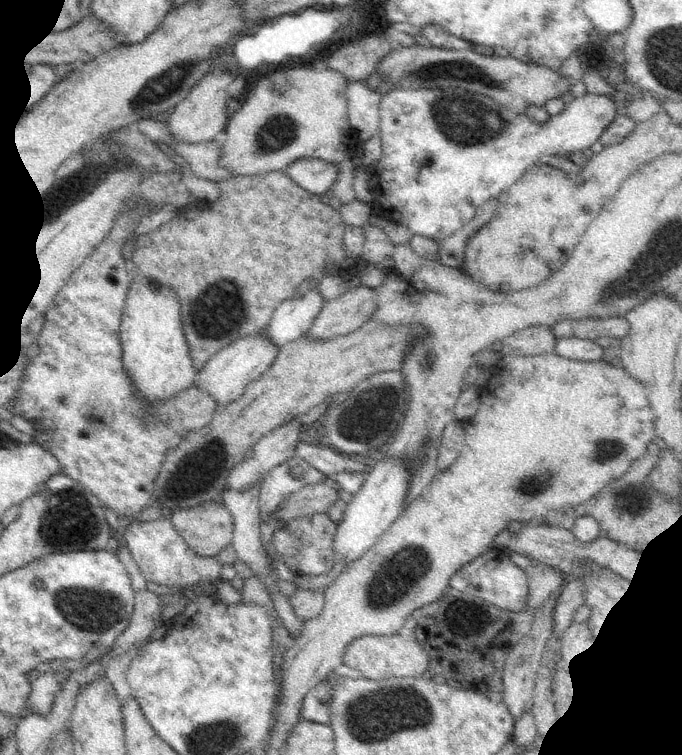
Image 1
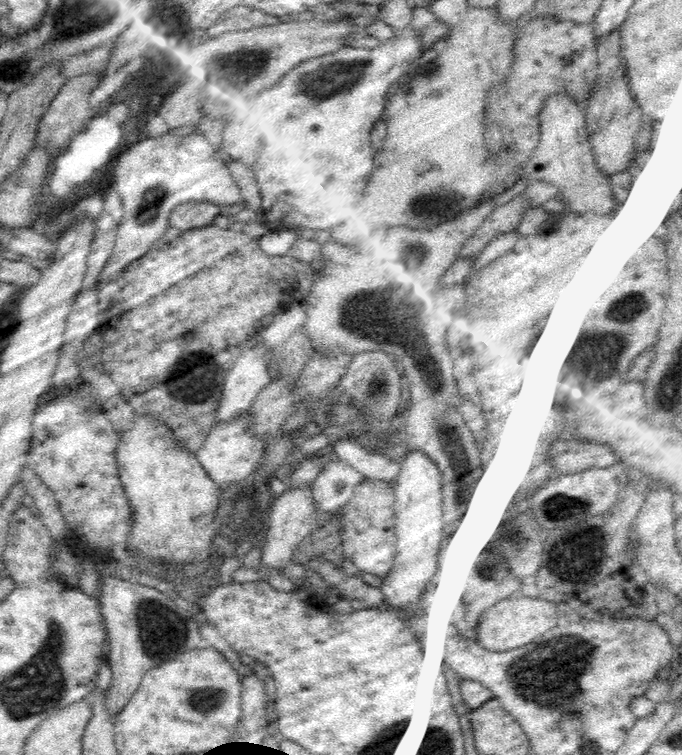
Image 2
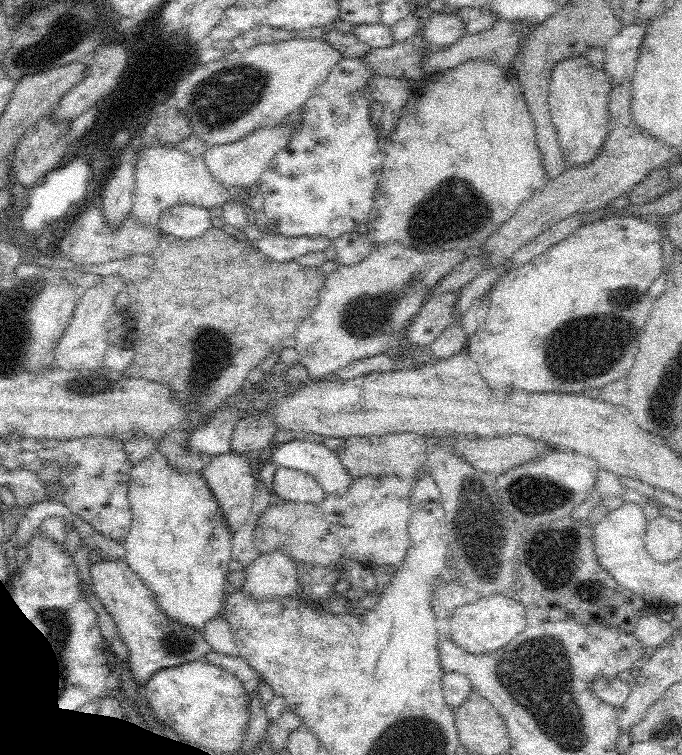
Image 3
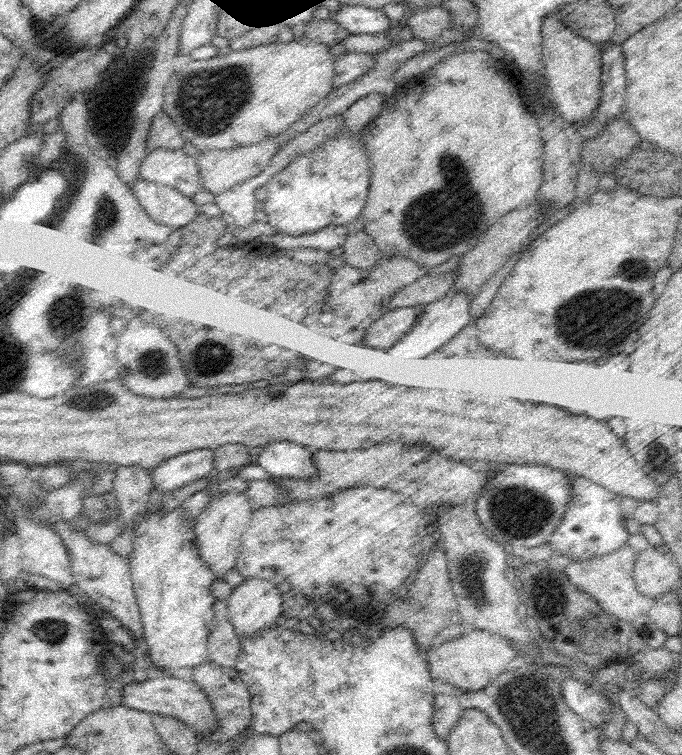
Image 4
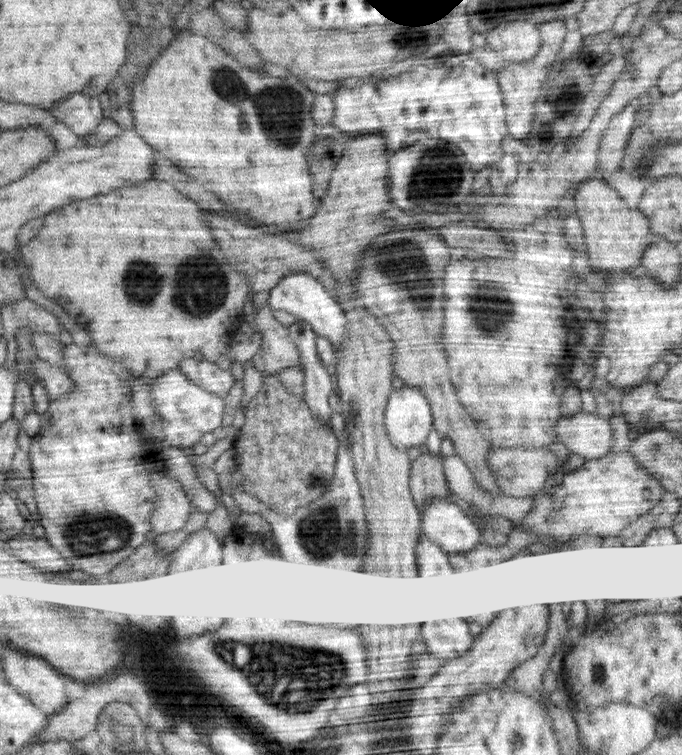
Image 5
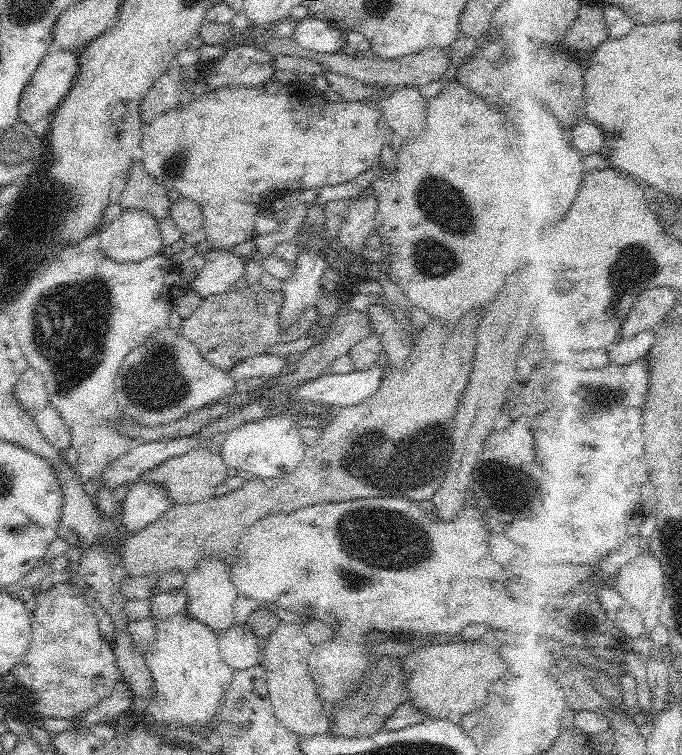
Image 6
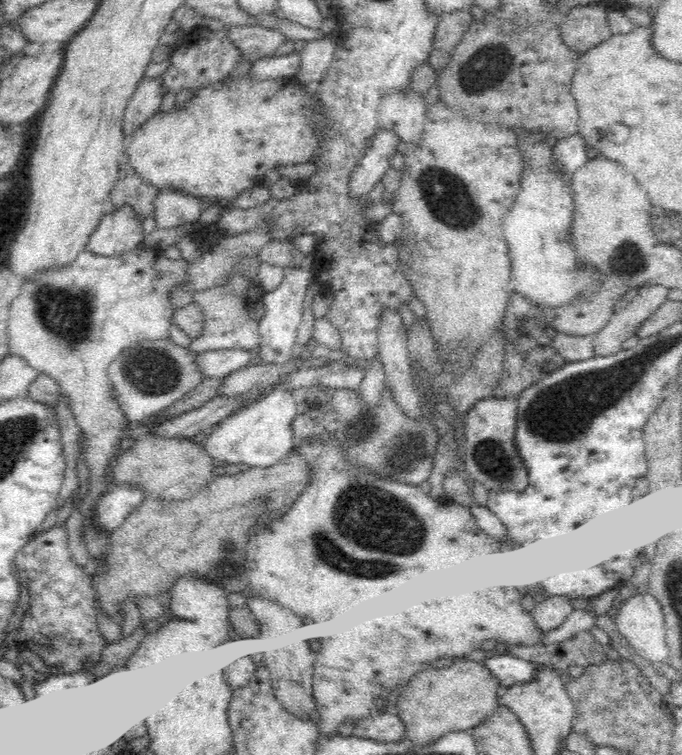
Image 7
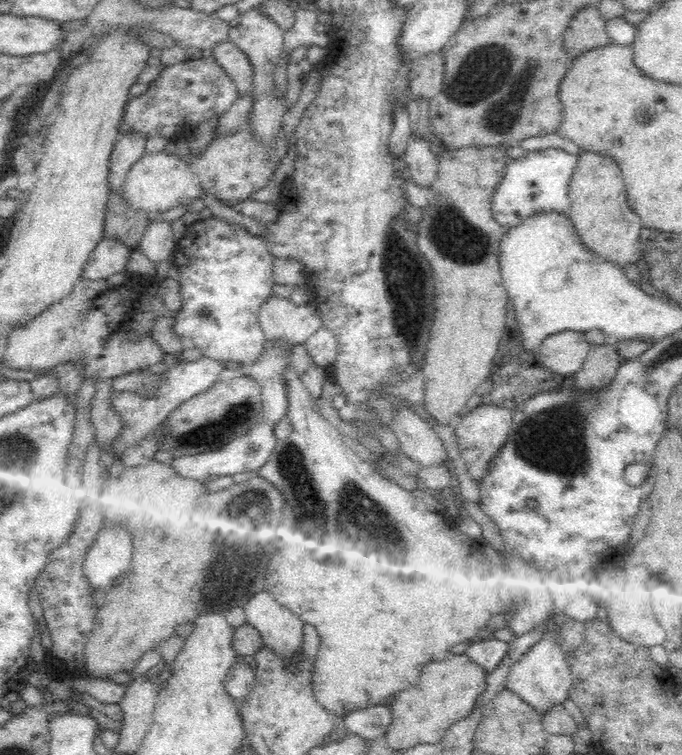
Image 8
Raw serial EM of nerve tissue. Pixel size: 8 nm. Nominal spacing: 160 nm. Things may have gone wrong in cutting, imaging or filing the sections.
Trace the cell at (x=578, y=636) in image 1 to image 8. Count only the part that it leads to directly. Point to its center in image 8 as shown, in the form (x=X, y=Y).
(x=630, y=612)

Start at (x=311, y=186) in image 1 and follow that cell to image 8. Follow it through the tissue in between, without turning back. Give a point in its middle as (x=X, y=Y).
(x=110, y=256)

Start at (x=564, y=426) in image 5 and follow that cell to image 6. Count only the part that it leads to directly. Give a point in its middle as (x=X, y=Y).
(x=239, y=646)

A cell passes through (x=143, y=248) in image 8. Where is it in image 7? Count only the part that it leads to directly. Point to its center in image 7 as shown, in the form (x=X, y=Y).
(x=172, y=209)

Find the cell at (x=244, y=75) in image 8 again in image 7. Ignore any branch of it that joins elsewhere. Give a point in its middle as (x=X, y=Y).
(x=254, y=44)

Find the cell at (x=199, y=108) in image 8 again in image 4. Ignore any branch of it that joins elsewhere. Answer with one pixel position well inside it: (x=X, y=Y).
(x=265, y=34)

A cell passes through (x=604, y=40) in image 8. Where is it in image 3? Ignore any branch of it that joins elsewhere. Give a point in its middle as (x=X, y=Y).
(x=587, y=22)

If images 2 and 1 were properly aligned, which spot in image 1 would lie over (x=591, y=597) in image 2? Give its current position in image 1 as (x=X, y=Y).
(x=448, y=670)

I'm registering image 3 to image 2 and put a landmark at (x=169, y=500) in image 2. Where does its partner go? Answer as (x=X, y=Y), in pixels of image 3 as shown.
(x=179, y=502)

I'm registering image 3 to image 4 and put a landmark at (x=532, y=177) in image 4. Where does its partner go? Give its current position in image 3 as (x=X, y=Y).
(x=529, y=191)

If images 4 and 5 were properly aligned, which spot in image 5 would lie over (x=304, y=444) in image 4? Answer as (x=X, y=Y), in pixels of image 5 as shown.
(x=398, y=381)

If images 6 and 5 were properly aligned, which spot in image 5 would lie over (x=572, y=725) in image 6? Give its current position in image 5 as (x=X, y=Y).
(x=678, y=107)

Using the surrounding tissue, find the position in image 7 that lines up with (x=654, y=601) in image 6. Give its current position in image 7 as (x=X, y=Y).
(x=662, y=627)

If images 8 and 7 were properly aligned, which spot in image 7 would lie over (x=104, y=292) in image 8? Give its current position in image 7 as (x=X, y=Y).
(x=106, y=281)

